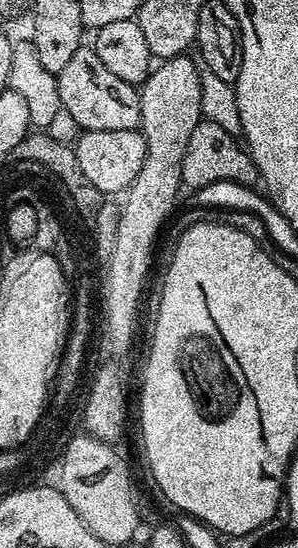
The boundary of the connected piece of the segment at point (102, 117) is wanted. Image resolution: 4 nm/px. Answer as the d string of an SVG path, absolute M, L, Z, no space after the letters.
M82 46L75 50L67 66L56 73L55 83L64 115L69 115L78 124L78 129L86 132L131 130L141 123L140 91L134 85L123 82L123 78L115 78L115 74L103 66L96 47Z

